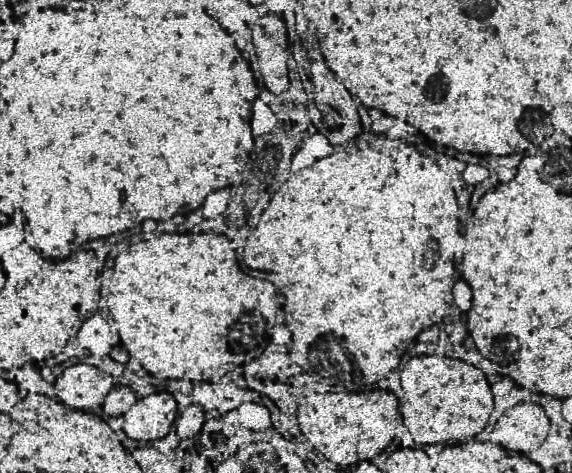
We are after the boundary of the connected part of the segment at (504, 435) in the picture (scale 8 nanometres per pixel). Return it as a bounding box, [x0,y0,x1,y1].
[493,404,549,454]

